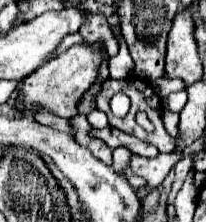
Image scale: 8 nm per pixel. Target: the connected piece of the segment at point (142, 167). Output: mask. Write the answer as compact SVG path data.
M170 153L170 155L158 155L154 159L144 159L144 157L132 157L130 167L134 169L134 173L138 173L140 177L144 177L148 181L148 185L144 189L138 189L138 195L146 195L150 193L154 187L158 187L164 177L168 175L168 171L178 163L178 155Z

